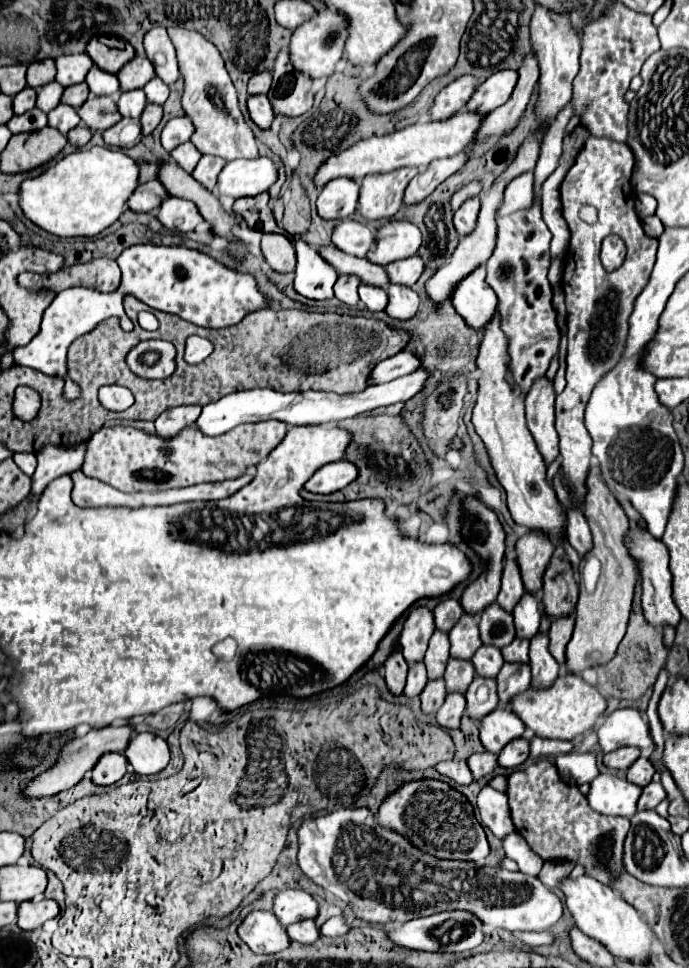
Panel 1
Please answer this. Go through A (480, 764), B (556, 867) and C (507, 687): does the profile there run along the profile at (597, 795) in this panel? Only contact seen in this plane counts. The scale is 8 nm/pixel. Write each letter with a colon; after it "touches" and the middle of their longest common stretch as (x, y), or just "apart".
A: apart
B: apart
C: apart

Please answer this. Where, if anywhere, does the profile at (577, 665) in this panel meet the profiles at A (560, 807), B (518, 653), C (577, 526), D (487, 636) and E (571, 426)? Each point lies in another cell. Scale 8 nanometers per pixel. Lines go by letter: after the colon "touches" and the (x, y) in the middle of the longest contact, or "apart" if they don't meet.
A: apart
B: apart
C: touches (590, 530)
D: apart
E: touches (586, 481)

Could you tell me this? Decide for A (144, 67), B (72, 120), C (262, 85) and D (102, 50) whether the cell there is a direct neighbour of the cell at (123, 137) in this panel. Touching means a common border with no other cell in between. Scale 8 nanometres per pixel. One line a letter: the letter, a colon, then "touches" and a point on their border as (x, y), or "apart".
A: apart
B: apart
C: apart
D: apart

